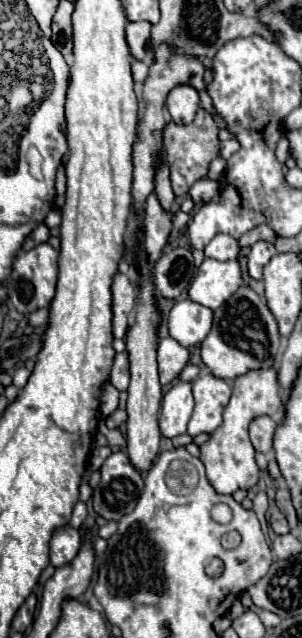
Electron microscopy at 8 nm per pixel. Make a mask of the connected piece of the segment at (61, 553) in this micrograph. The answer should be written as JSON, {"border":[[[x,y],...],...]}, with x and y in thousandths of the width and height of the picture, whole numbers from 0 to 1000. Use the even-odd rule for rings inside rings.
{"border":[[[232,823],[192,829],[166,848],[166,882],[179,889],[212,889],[212,882],[238,882],[238,876],[258,870],[272,854],[265,835],[238,829]]]}

